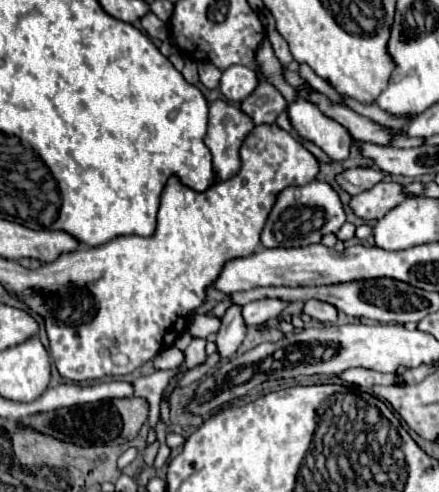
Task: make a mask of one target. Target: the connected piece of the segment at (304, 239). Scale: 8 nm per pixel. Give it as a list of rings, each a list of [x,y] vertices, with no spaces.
[[[311,181],[303,187],[287,187],[277,197],[263,227],[261,243],[263,247],[307,247],[319,243],[327,233],[337,233],[343,223],[345,213],[333,187],[321,181]]]

